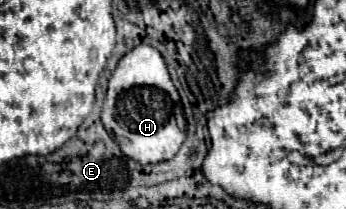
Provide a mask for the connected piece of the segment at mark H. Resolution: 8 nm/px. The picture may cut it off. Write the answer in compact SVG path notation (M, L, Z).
M141 44L119 60L113 76L109 78L101 120L107 132L115 136L121 152L139 164L171 160L179 152L185 140L187 120L179 92L169 76L167 62L157 48Z

